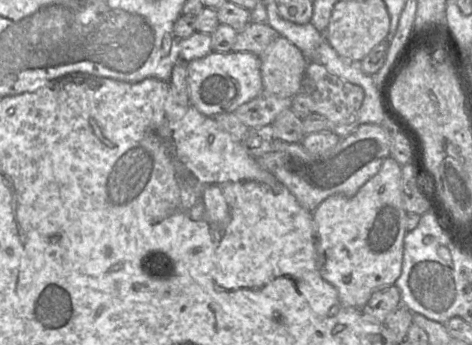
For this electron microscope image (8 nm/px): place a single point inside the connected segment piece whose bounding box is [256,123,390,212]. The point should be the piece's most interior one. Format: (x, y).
(311, 178)

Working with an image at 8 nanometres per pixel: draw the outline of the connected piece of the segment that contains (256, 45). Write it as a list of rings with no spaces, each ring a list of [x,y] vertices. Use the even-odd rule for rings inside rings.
[[[250,22],[241,31],[238,31],[233,52],[251,52],[257,56],[278,37],[278,32],[268,23]]]

